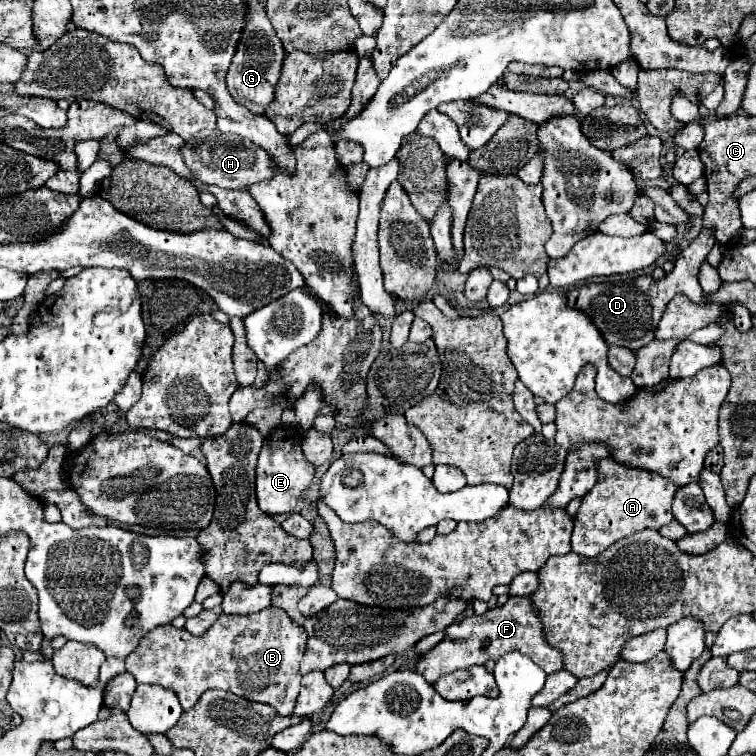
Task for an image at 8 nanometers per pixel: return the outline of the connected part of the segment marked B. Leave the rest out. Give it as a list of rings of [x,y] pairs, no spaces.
[[[270,606],[250,616],[222,614],[202,636],[192,636],[172,624],[158,626],[126,658],[126,670],[138,684],[160,684],[174,690],[184,710],[190,710],[206,690],[218,688],[252,702],[270,704],[280,716],[290,716],[300,690],[298,666],[306,640],[302,626],[294,624],[282,608]]]

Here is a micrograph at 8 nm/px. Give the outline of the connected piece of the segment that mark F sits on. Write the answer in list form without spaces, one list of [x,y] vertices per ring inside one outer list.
[[[514,596],[504,606],[488,610],[482,616],[478,616],[478,614],[466,616],[466,618],[454,622],[452,626],[448,626],[444,634],[446,634],[444,640],[430,652],[422,654],[416,664],[418,674],[422,674],[426,678],[426,682],[430,682],[430,684],[434,684],[440,676],[444,676],[448,672],[468,668],[474,664],[486,664],[486,660],[490,660],[490,658],[498,660],[500,656],[504,656],[506,652],[512,652],[512,650],[520,650],[522,654],[530,656],[546,674],[562,670],[562,654],[544,642],[542,622],[538,620],[538,616],[532,610],[530,596]]]

